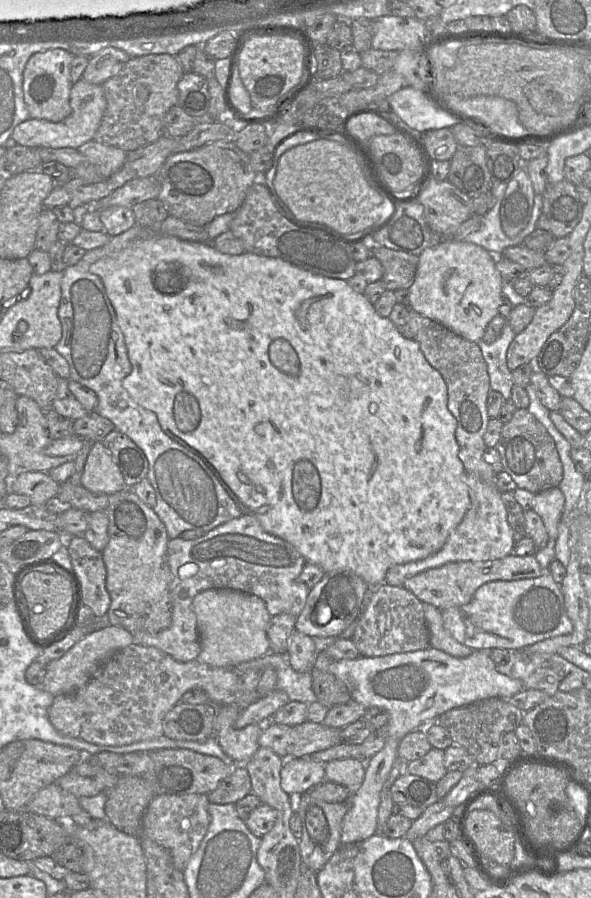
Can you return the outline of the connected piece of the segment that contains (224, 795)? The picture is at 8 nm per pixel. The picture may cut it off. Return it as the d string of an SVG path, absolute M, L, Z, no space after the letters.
M235 765L231 774L217 788L207 794L212 804L235 804L252 792L251 778L244 765Z

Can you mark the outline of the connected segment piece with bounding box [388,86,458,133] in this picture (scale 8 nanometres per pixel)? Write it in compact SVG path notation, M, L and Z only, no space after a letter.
M404 86L393 93L388 101L392 110L417 133L441 128L451 128L458 121L428 102L423 91L412 86Z

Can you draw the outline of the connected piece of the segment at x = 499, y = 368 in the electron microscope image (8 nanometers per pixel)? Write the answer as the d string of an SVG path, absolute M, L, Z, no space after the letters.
M506 324L494 342L486 343L483 339L477 342L487 364L490 389L500 392L505 401L510 399L514 385L512 371L507 366L506 355L515 336L511 326Z

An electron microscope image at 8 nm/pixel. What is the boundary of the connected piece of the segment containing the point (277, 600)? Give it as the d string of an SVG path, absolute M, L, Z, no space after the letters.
M248 513L223 523L194 540L184 540L181 537L169 539L167 564L171 572L171 623L158 633L135 635L133 644L155 647L179 662L196 659L201 647L193 599L198 593L210 589L232 589L249 593L265 602L271 617L286 613L297 618L310 591L299 580L305 563L304 557L292 544L267 533L257 518Z

